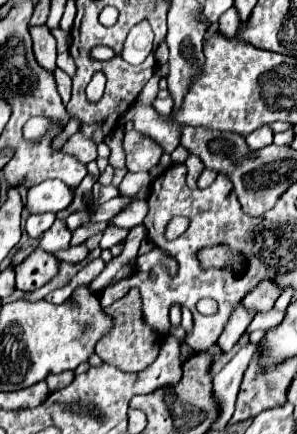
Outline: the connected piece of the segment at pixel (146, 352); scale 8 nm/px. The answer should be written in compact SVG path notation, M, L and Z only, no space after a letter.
M131 289L123 299L109 305L105 309L105 313L111 315L113 327L111 327L111 333L107 333L107 337L99 339L95 345L95 353L105 363L115 365L116 368L124 372L136 372L137 367L147 367L149 363L153 363L157 359L161 343L163 343L163 335L157 333L155 329L151 329L143 321L143 311L141 311L141 301L139 301L137 289Z

